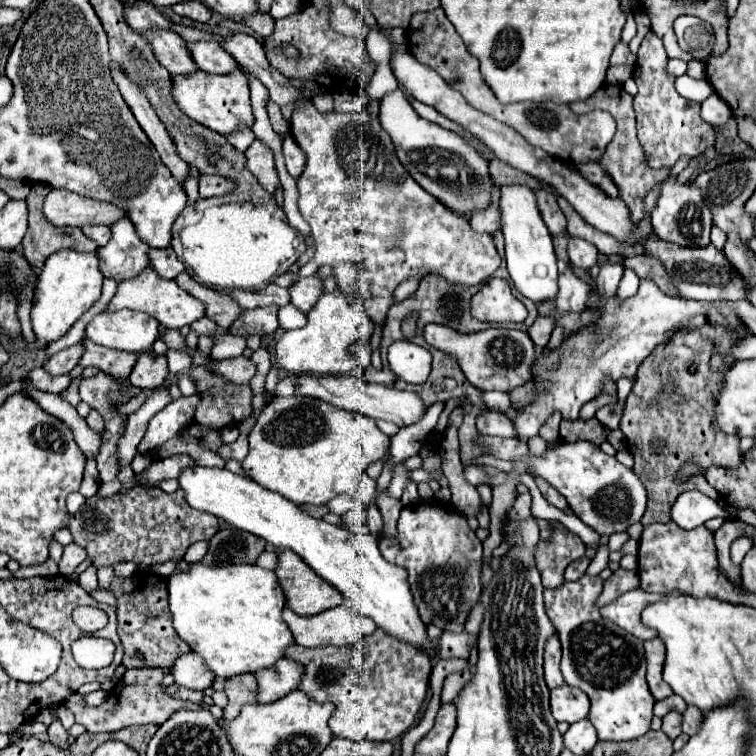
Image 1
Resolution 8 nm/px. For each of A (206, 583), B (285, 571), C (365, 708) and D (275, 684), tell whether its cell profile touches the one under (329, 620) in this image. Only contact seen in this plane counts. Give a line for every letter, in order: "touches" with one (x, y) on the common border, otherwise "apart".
A: touches (286, 624)
B: touches (315, 613)
C: touches (328, 644)
D: apart

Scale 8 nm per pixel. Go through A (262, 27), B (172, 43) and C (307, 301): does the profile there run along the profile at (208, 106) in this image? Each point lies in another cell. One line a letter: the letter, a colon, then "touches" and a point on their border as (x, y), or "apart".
A: apart
B: touches (186, 75)
C: apart

